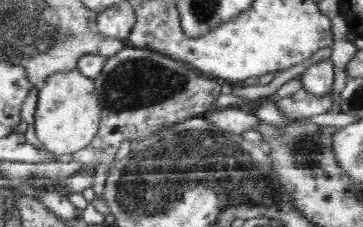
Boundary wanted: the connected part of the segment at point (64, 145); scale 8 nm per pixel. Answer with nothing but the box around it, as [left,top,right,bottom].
[34,68,100,155]

